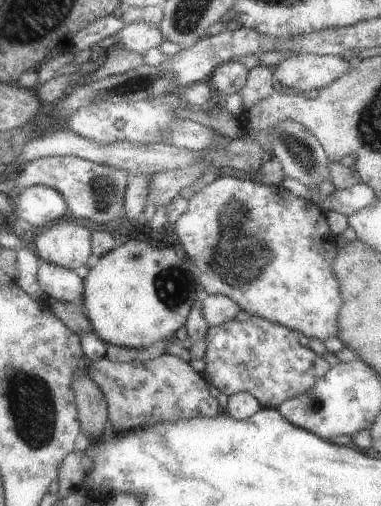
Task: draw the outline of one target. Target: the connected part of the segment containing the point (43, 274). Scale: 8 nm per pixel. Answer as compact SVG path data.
M39 259L36 280L47 299L54 298L59 301L82 304L83 280L72 269Z

